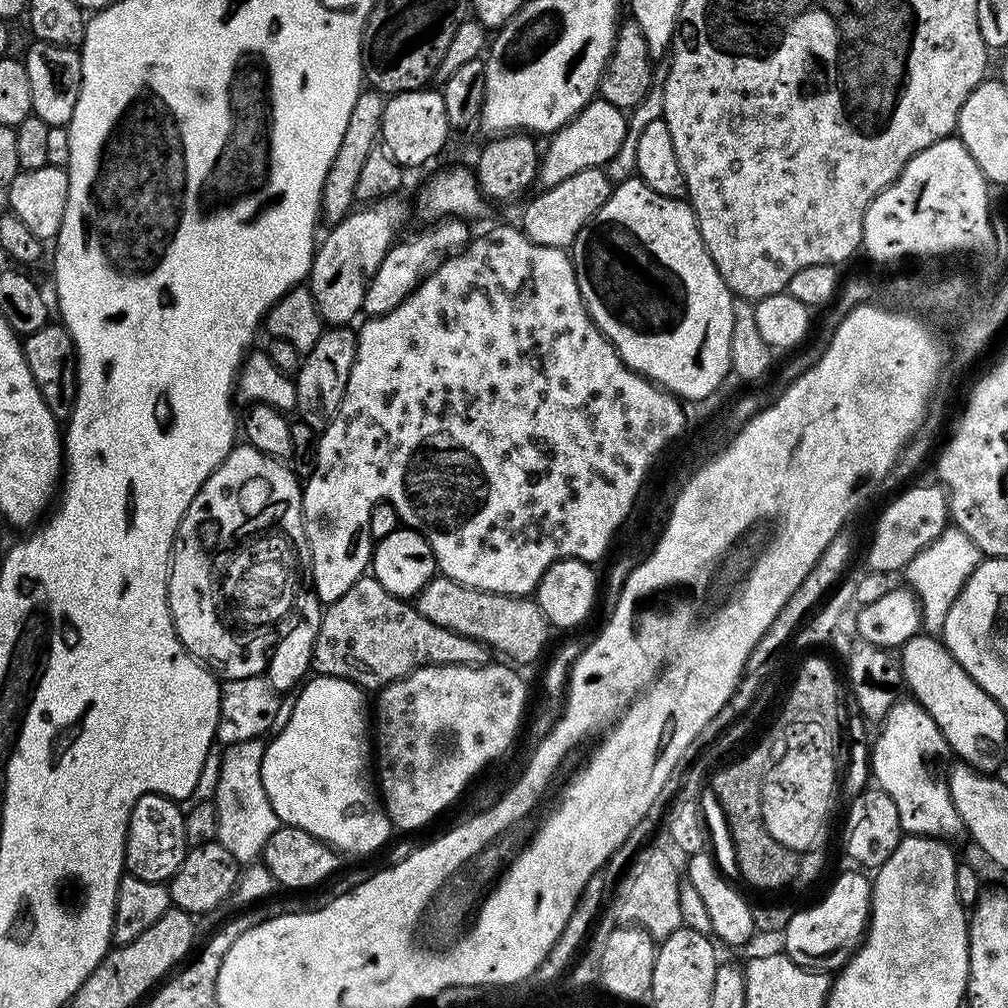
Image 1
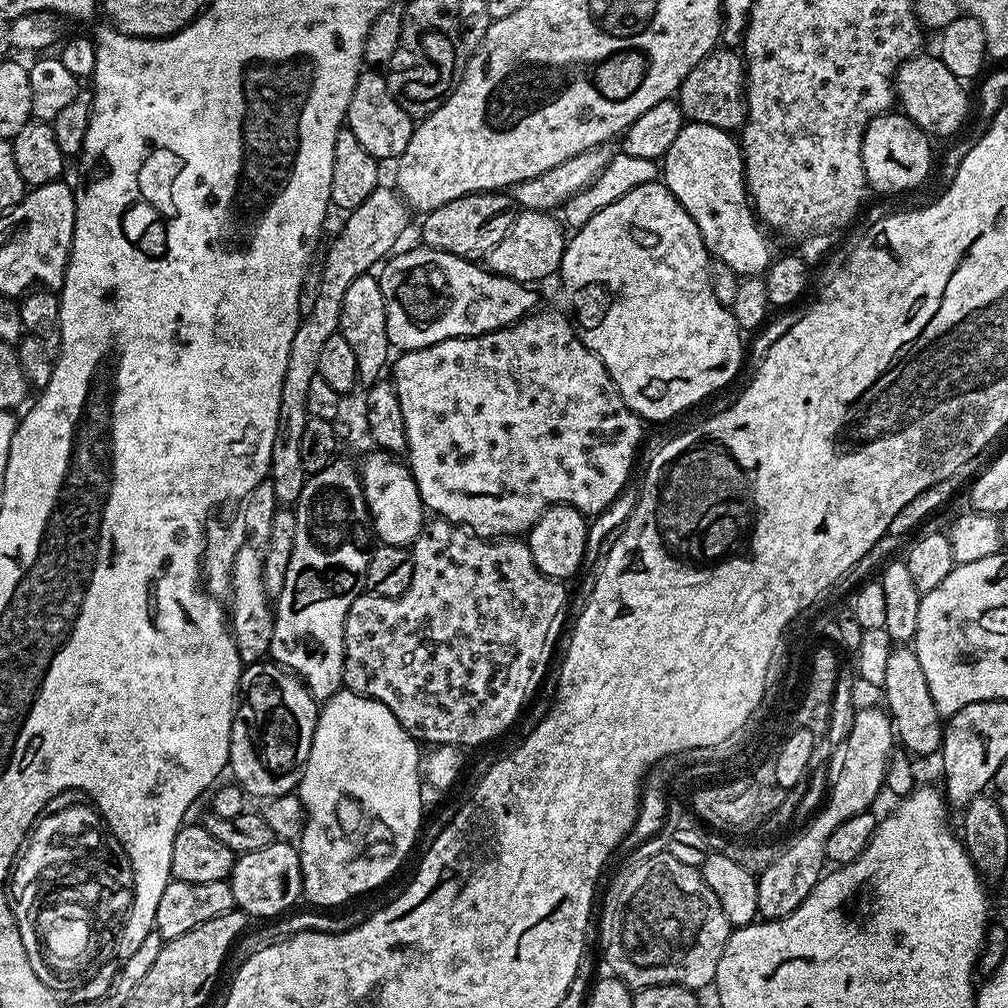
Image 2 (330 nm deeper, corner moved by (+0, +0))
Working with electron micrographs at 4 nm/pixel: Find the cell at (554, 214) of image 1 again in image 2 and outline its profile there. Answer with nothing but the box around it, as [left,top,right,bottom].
[487,211,566,286]

